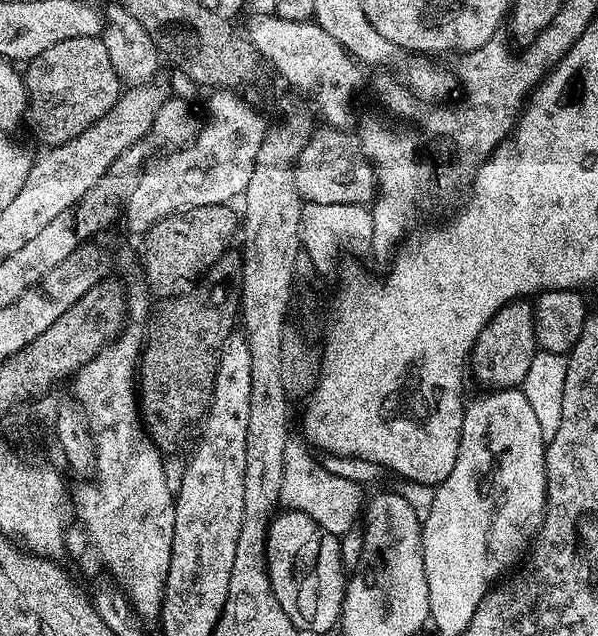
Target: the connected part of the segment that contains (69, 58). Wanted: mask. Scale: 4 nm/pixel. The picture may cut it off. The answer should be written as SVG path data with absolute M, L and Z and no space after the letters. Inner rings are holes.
M100 37L62 39L62 43L46 47L42 55L27 62L22 76L28 93L28 117L48 147L82 135L86 127L114 107L122 92L120 77L114 71L114 63L110 63L110 51L106 51L106 43Z

